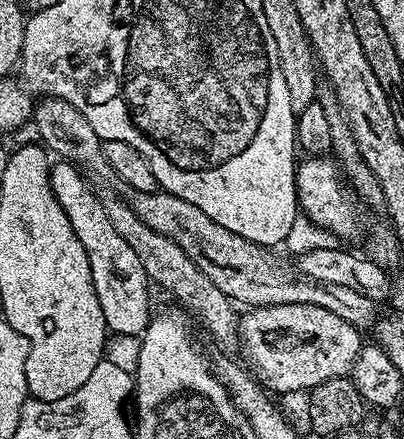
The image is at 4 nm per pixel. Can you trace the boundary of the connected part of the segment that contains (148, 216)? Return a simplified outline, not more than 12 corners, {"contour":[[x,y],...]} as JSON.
{"contour":[[45,96],[49,154],[123,197],[240,307],[306,303],[364,331],[377,302],[304,276],[178,195],[130,187],[86,115]]}

